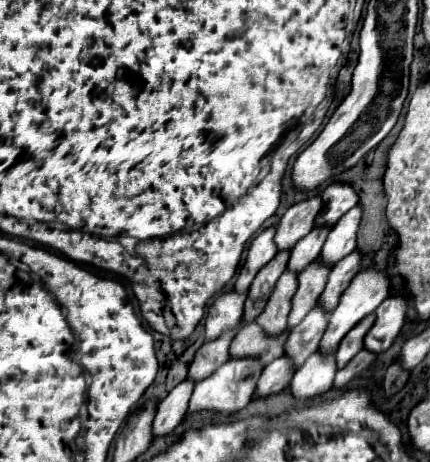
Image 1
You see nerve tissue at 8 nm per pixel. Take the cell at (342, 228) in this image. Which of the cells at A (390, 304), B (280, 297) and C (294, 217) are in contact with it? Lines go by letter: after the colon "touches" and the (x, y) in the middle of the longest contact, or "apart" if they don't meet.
A: apart
B: apart
C: apart

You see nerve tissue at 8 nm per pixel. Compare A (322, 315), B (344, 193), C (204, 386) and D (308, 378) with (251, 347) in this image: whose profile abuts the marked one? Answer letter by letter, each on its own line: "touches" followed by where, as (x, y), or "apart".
A: touches (286, 340)
B: apart
C: touches (250, 356)
D: apart

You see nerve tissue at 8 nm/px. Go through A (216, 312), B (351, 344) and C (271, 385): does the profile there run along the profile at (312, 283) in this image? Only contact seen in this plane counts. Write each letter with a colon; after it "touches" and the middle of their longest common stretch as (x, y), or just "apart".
A: apart
B: apart
C: apart

